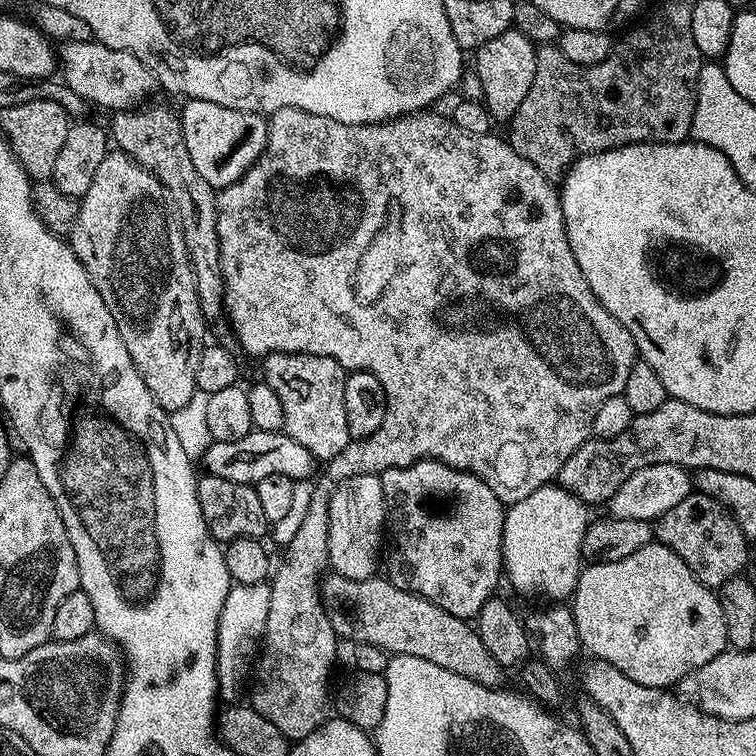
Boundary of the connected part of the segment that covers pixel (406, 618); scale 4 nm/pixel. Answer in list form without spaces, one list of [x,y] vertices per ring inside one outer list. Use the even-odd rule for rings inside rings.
[[[335,574],[323,577],[320,598],[337,637],[345,636],[356,644],[382,646],[389,654],[434,662],[434,666],[462,674],[462,678],[470,678],[484,688],[498,688],[505,683],[506,670],[482,646],[482,638],[469,621],[442,610],[442,606],[434,606],[434,602],[418,594],[402,590],[391,579],[380,579],[355,580]]]

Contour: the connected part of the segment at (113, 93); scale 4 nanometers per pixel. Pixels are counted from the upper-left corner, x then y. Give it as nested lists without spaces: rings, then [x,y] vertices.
[[[72,38],[61,43],[58,48],[58,68],[62,73],[62,83],[74,90],[74,94],[78,94],[85,105],[96,103],[100,108],[112,108],[113,113],[125,112],[127,108],[145,103],[154,89],[152,71],[134,58],[134,54],[126,50],[110,50],[110,46],[101,44],[95,38]]]

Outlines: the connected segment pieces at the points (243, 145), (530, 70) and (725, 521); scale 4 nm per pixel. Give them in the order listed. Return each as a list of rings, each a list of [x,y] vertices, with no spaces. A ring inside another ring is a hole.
[[[188,100],[178,115],[182,126],[182,138],[186,138],[186,151],[190,153],[190,162],[194,162],[194,170],[206,178],[206,182],[217,190],[230,186],[250,170],[250,166],[264,152],[268,137],[268,121],[261,113],[246,110],[230,110],[230,106],[218,106],[218,102],[205,100]]]
[[[516,27],[507,28],[498,38],[490,38],[480,48],[475,49],[476,68],[474,75],[480,80],[480,90],[484,104],[493,121],[511,121],[513,114],[522,106],[526,93],[534,82],[534,64],[537,45]]]
[[[693,494],[682,498],[678,506],[666,510],[654,522],[654,536],[659,543],[665,544],[707,588],[718,590],[728,579],[739,577],[748,564],[750,542],[742,534],[738,522],[722,507],[709,498]]]

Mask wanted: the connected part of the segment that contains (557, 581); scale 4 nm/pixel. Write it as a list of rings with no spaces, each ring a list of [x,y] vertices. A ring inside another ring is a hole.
[[[559,483],[544,484],[534,494],[522,498],[522,502],[511,505],[504,514],[504,537],[502,550],[504,551],[503,575],[520,592],[528,596],[549,596],[552,602],[564,602],[576,590],[576,583],[580,577],[584,551],[582,542],[586,538],[586,530],[590,523],[589,505],[560,487]]]

